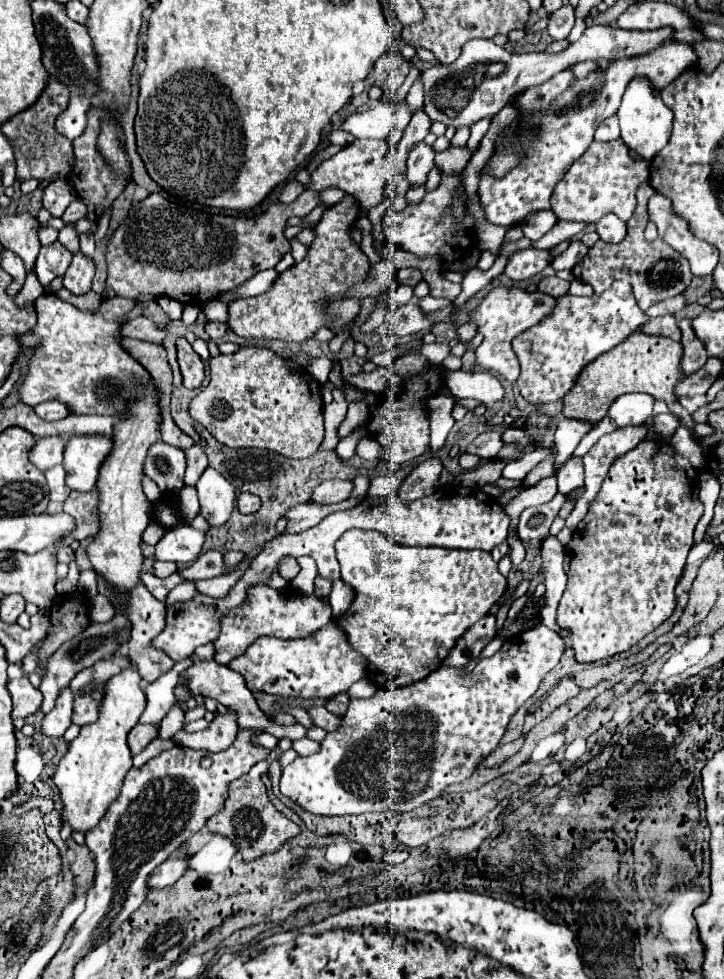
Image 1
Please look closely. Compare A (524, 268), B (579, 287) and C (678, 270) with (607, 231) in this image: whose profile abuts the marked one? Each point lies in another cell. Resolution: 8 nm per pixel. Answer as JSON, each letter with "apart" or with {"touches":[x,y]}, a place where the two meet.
{"A":"apart","B":"apart","C":{"touches":[620,241]}}

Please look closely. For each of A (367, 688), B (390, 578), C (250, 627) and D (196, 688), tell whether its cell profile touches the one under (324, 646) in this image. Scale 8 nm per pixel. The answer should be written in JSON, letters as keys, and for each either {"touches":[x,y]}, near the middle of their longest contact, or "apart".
{"A":{"touches":[353,683]},"B":{"touches":[351,643]},"C":{"touches":[281,639]},"D":{"touches":[242,676]}}

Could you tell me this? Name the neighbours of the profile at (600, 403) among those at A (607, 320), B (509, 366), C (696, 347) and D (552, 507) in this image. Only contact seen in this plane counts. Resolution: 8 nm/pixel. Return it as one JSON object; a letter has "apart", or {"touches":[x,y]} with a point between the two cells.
{"A":{"touches":[595,359]},"B":"apart","C":{"touches":[682,358]},"D":"apart"}

